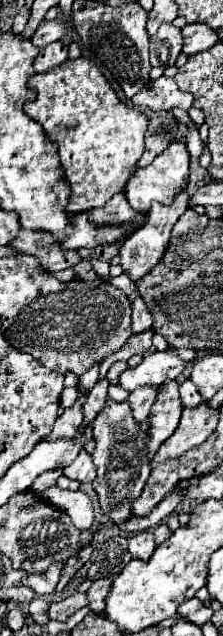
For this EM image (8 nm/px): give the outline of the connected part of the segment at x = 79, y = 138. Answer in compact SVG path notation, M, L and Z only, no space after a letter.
M85 57L69 59L65 65L56 67L47 73L35 73L29 79L29 87L37 91L37 99L25 103L25 113L43 127L47 139L57 143L59 163L63 169L63 177L71 187L69 203L65 211L83 213L95 207L101 207L113 197L117 191L125 187L129 177L135 173L135 163L143 153L143 135L147 131L147 115L139 109L127 107L107 83L97 65Z

